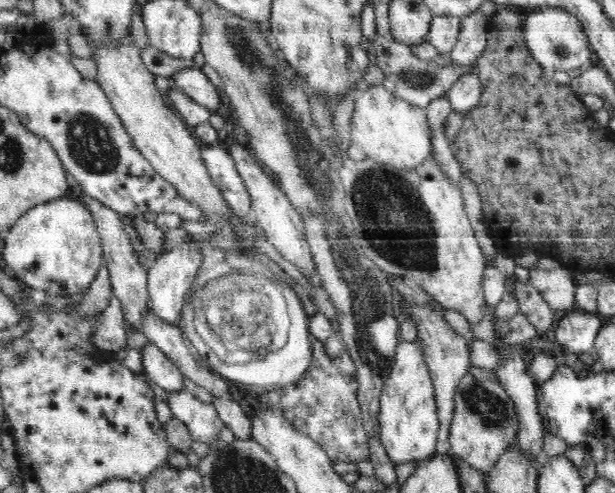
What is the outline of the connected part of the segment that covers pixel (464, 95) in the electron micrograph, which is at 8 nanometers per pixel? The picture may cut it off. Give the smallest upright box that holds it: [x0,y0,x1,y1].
[448,63,482,116]

